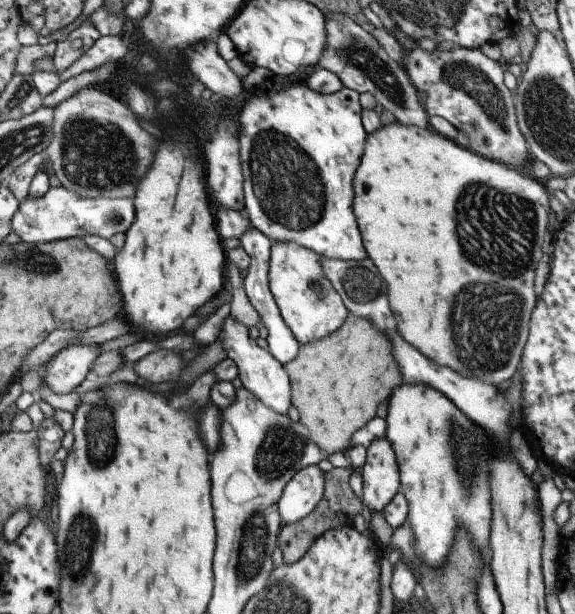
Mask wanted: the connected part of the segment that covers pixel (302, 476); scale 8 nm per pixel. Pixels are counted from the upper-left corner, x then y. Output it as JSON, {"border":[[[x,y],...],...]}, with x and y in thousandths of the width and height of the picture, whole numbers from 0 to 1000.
{"border":[[[550,756],[522,764],[503,780],[482,814],[492,855],[527,845],[555,819],[563,798],[562,782],[562,767]]]}

